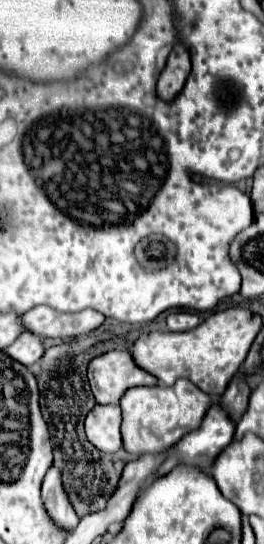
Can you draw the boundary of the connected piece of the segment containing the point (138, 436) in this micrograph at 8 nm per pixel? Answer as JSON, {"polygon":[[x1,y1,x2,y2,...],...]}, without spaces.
{"polygon":[[177,379,171,387,131,387,121,397,123,447,133,455,163,453,171,449,183,435,197,429,211,405,211,397,201,393,189,379]]}

